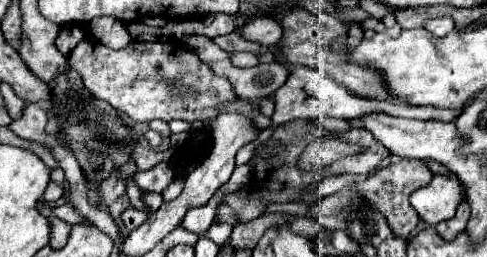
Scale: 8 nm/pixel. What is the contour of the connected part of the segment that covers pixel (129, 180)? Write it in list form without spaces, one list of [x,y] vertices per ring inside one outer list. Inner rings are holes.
[[[133,175],[124,179],[126,182],[126,192],[130,200],[130,204],[137,208],[143,209],[147,214],[152,214],[153,212],[148,212],[146,210],[142,200],[141,200],[141,190],[134,184]]]

